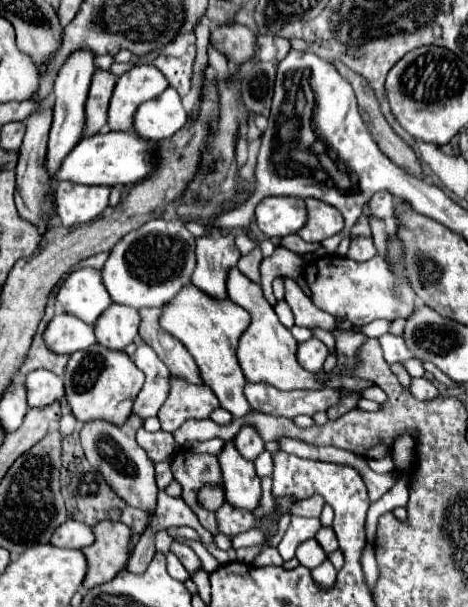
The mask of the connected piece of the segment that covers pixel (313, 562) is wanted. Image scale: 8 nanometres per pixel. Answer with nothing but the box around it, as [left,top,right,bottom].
[295,539,327,569]

